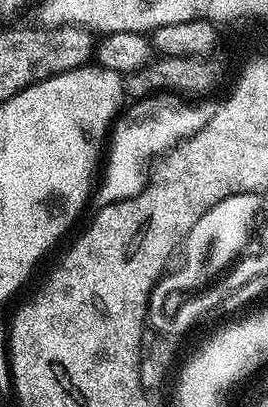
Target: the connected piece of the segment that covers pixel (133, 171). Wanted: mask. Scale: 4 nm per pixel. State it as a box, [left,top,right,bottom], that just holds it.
[94,93,220,207]

